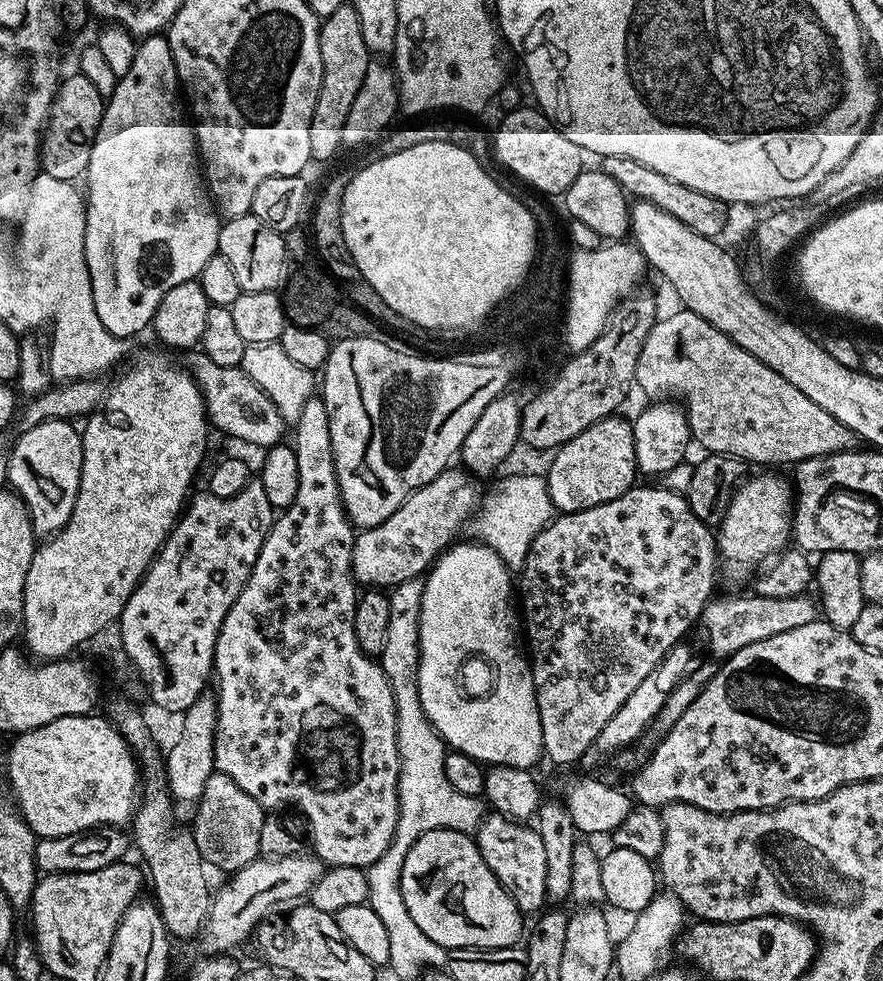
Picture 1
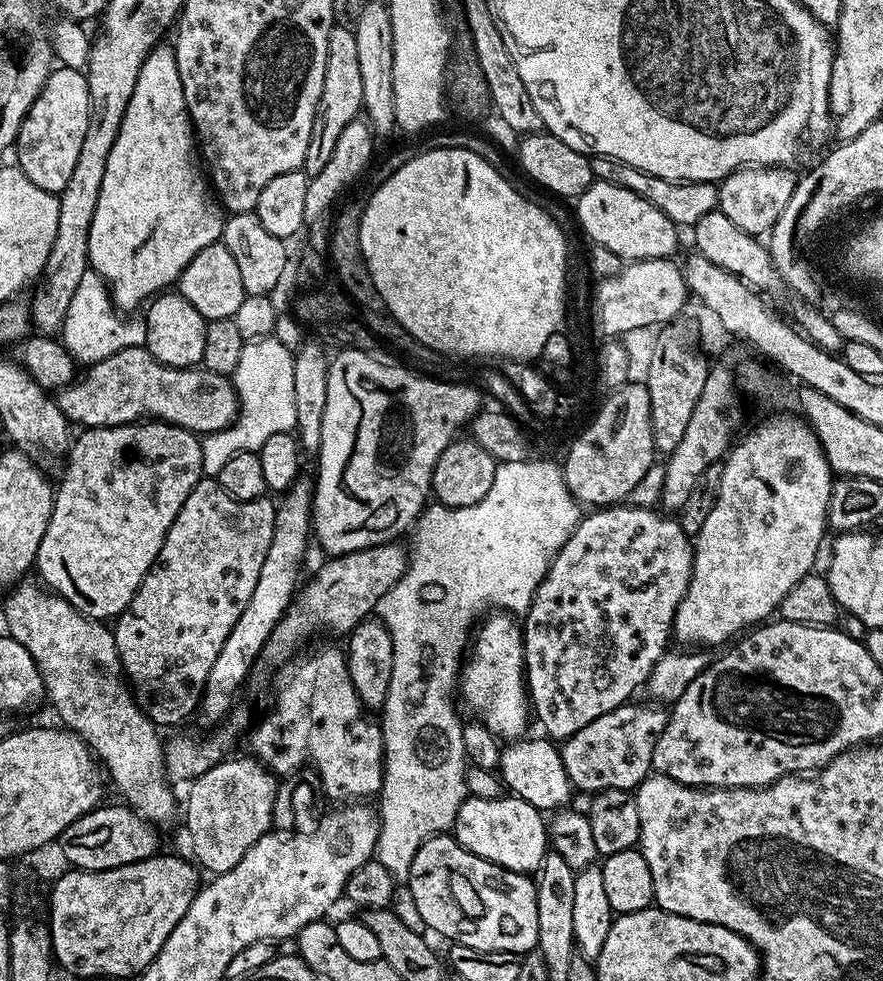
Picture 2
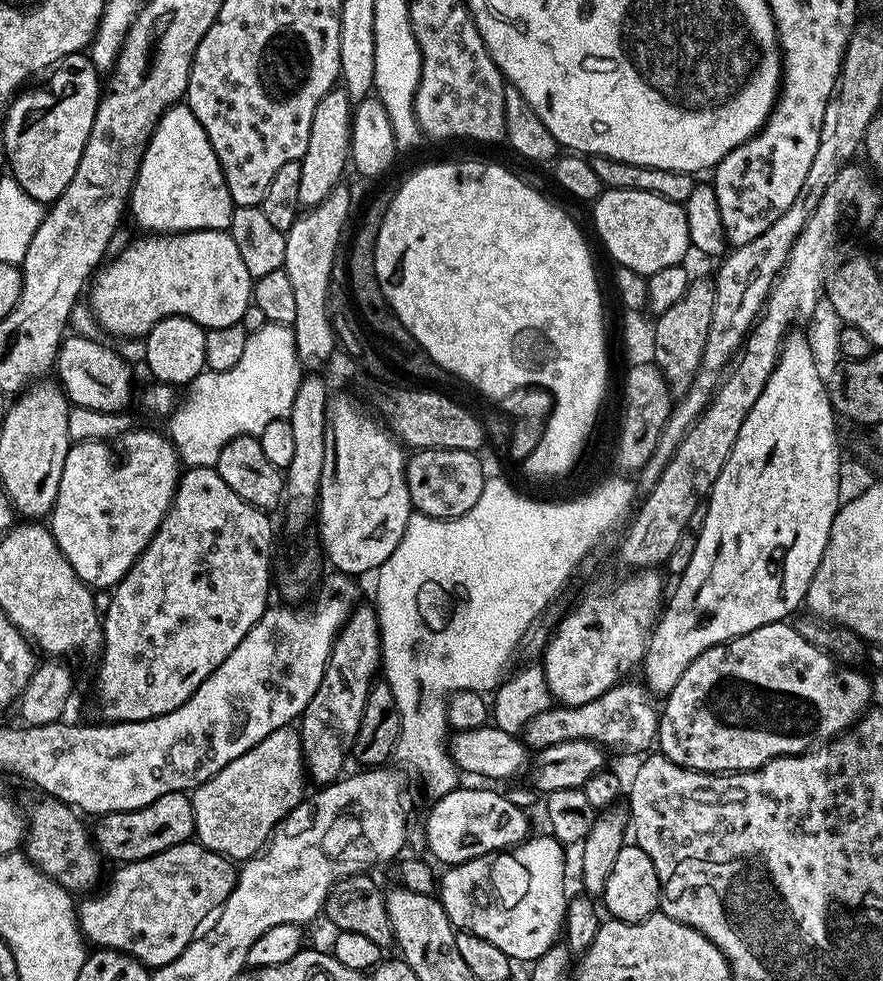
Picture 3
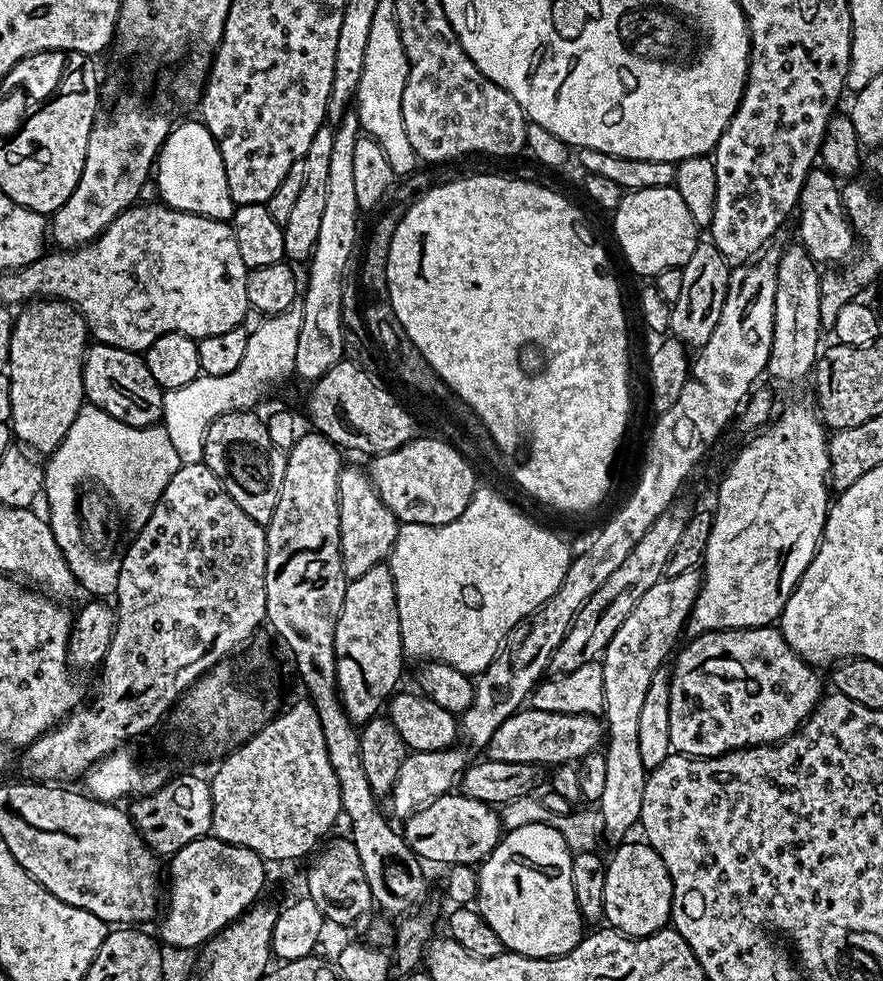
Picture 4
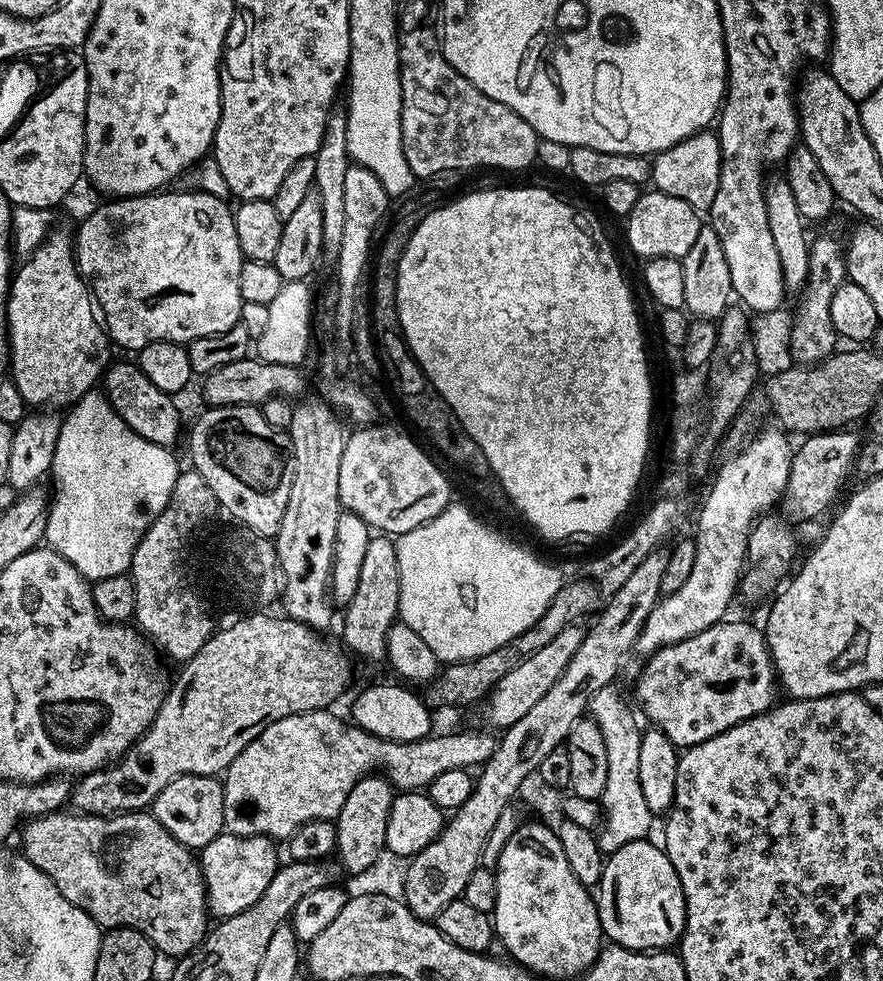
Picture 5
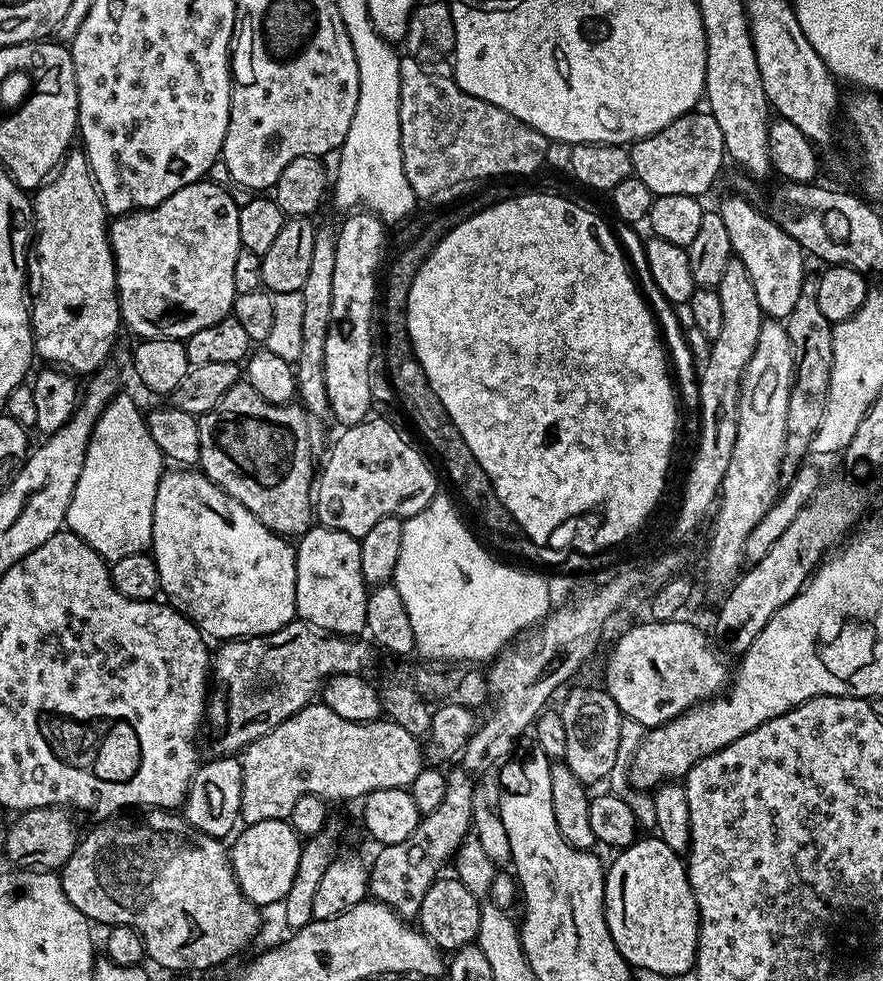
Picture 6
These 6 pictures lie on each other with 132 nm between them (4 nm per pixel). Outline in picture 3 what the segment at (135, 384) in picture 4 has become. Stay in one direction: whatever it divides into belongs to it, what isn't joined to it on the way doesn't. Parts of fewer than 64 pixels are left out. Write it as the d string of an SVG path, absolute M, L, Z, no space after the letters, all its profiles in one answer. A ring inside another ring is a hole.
M75 334L65 335L56 351L54 376L64 393L68 396L69 405L78 408L89 408L99 412L123 413L128 403L133 403L132 372L129 364L119 351L99 344L99 339Z

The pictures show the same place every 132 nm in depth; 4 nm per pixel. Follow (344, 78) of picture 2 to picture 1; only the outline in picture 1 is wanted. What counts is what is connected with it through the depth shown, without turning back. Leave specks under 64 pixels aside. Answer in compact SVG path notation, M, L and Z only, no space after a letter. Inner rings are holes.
M345 2L342 6L338 6L338 10L334 10L334 14L323 17L320 26L320 53L322 54L322 82L310 122L310 154L312 160L316 162L328 160L336 151L341 151L342 126L346 126L346 114L350 114L350 105L358 95L358 89L362 87L362 78L366 78L366 66L370 53L366 42L362 39L362 26L358 23L358 10L354 10L354 6Z

